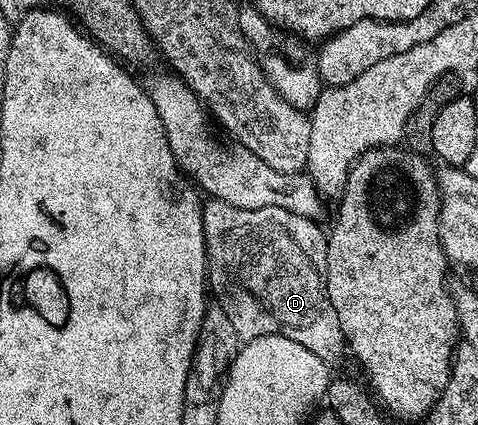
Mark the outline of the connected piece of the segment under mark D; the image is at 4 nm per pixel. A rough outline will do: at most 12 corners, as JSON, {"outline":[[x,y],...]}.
{"outline":[[204,204],[208,287],[241,341],[346,356],[328,237],[278,206]]}

